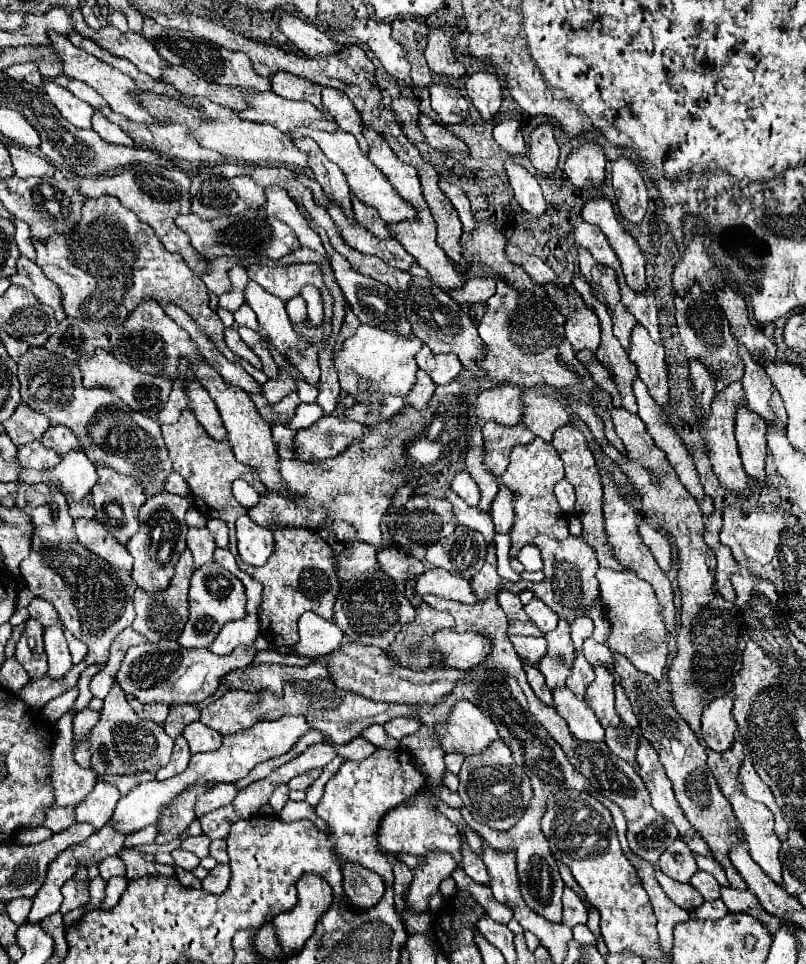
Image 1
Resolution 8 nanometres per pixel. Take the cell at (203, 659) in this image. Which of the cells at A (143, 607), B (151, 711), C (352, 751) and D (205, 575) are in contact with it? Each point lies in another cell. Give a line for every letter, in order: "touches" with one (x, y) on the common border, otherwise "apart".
A: touches (167, 639)
B: touches (149, 703)
C: apart
D: touches (191, 647)

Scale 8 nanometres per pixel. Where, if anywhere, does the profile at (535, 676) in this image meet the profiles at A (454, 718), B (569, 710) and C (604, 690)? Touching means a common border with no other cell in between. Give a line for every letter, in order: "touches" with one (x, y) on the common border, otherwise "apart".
A: apart
B: touches (552, 699)
C: apart

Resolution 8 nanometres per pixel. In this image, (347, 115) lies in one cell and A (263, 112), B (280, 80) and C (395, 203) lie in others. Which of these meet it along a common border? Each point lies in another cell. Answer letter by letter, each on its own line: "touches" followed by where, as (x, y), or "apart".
A: touches (332, 117)
B: touches (321, 98)
C: touches (355, 138)

